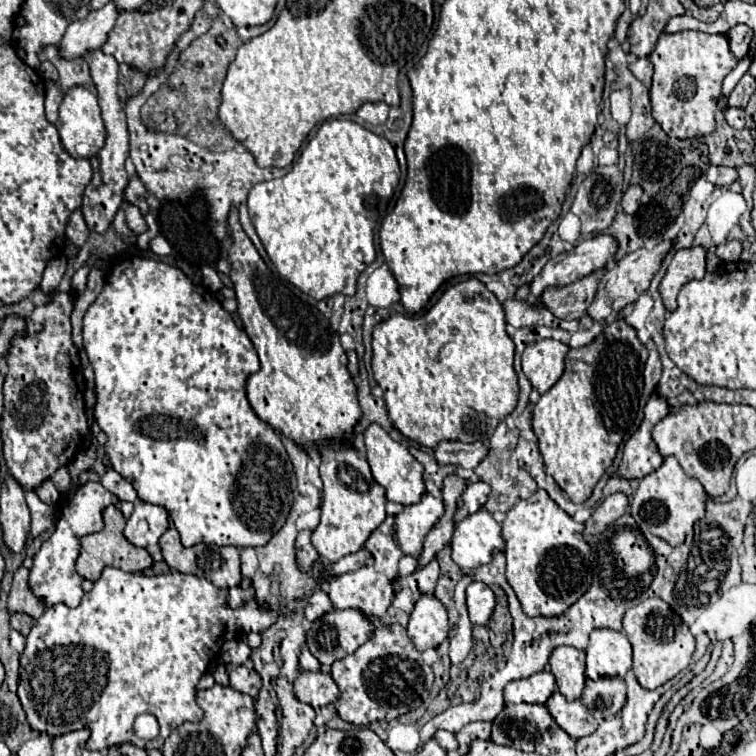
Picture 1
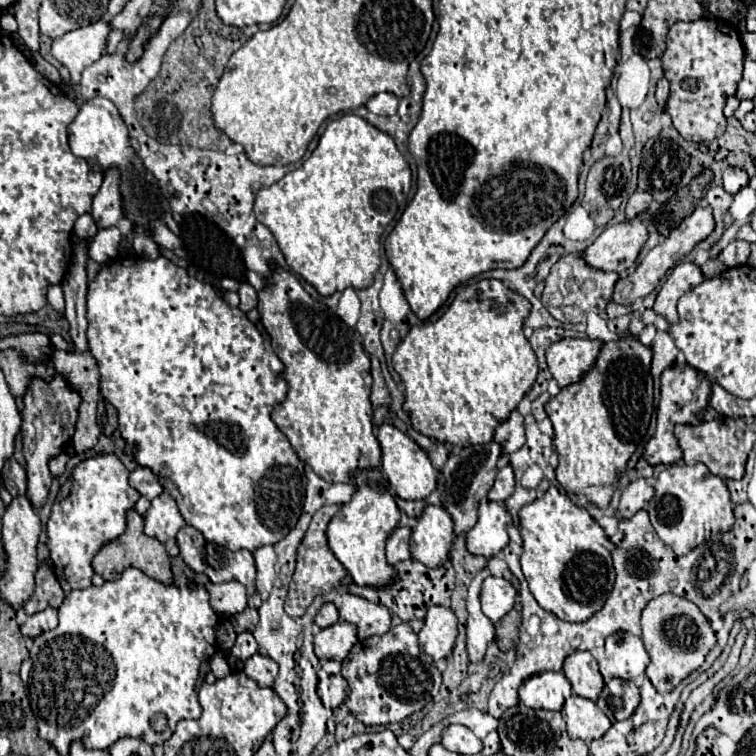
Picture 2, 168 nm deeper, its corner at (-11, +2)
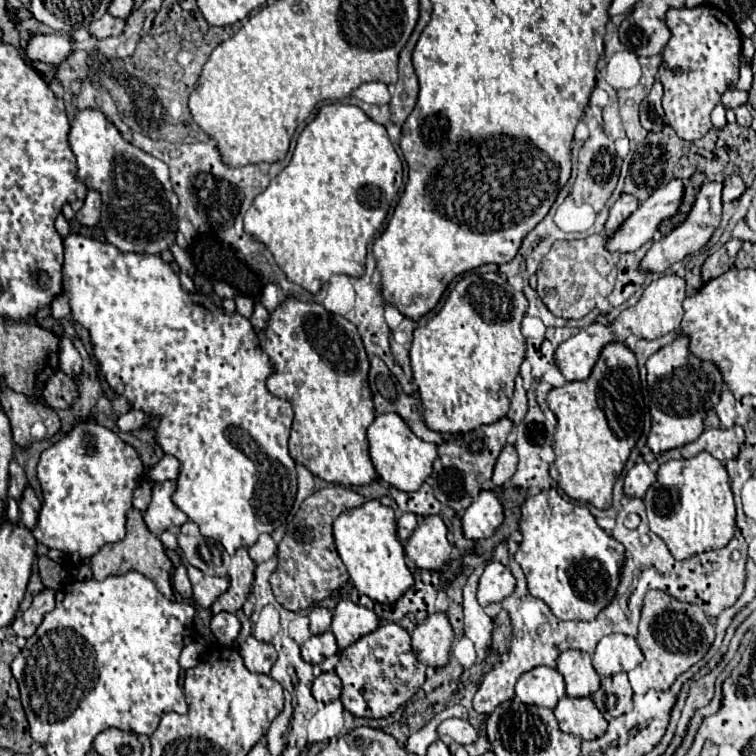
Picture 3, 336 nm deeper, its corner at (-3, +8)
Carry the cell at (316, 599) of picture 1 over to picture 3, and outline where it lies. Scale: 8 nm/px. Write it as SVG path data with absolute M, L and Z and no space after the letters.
M314 607L310 611L308 619L310 619L310 633L312 635L320 635L320 633L328 631L330 629L330 623L332 623L332 615L324 607Z

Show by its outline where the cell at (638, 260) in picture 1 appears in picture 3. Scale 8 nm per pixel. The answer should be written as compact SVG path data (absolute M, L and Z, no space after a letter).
M708 181L708 183L702 185L702 189L698 191L698 199L696 199L690 215L686 217L686 221L680 227L672 229L666 237L656 241L652 245L652 249L646 253L646 257L642 259L642 269L644 271L662 273L668 267L672 267L674 263L682 261L686 255L702 249L710 241L710 237L714 235L714 231L718 229L718 225L722 221L722 187L724 185L718 183L718 181Z

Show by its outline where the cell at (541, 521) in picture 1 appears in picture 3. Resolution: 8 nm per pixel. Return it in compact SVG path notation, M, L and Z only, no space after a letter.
M556 489L526 499L520 517L522 543L514 559L520 563L532 597L542 599L558 619L592 621L616 595L626 561L624 545L606 535L590 509L566 501Z

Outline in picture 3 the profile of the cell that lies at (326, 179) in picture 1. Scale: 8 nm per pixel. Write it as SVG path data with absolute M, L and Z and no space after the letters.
M328 103L322 105L316 117L302 129L288 167L254 199L244 215L244 231L270 249L288 281L300 285L308 293L318 293L332 273L350 277L364 275L366 247L388 215L388 200L397 197L401 186L402 163L386 129L356 105Z

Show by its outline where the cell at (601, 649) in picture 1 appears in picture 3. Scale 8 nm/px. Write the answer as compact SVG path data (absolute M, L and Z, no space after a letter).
M606 635L596 645L592 661L598 675L614 675L638 667L644 661L644 655L634 637Z

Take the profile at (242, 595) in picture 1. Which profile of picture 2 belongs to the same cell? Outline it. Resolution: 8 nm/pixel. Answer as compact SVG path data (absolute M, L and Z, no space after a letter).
M206 581L206 585L208 591L212 593L212 607L216 609L216 613L232 617L236 613L242 613L248 607L248 593L244 585L240 585L238 581L220 583L220 585Z

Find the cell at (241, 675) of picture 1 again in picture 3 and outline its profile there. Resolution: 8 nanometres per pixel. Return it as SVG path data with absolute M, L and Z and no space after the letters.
M252 635L240 645L240 655L244 659L244 665L252 673L270 673L274 661L276 661L276 649L272 643L264 643L254 639Z

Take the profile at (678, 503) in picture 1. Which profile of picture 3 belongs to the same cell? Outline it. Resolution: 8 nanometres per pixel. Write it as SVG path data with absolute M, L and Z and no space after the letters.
M706 451L692 459L662 463L658 467L656 483L644 495L644 505L650 531L656 533L668 545L674 559L680 561L704 551L726 547L736 529L736 511L728 471Z

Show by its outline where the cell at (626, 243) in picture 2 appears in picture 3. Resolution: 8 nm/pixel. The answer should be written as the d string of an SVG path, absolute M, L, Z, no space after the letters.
M680 177L672 179L666 187L656 189L630 217L628 221L612 235L608 237L608 251L622 251L630 253L640 249L644 243L652 239L652 235L658 231L658 225L672 217L684 195L684 181Z

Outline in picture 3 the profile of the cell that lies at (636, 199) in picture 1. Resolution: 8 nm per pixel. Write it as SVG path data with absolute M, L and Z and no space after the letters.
M622 193L620 199L618 199L618 201L612 205L612 209L610 209L608 221L606 221L606 225L604 225L604 235L608 237L608 235L612 235L614 231L618 231L620 225L636 211L636 207L638 207L636 197Z

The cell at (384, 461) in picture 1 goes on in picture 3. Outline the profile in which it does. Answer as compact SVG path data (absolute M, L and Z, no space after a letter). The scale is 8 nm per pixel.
M396 413L378 415L366 431L368 453L378 471L378 475L400 491L416 491L426 477L432 473L432 463L436 459L436 443L418 439L406 421Z

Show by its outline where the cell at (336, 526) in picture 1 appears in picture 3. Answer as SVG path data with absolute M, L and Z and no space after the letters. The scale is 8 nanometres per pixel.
M370 499L362 507L344 511L334 521L334 541L354 587L372 601L382 605L394 603L414 585L414 575L404 561L406 555L398 539L396 515L392 507L384 507L376 499Z

